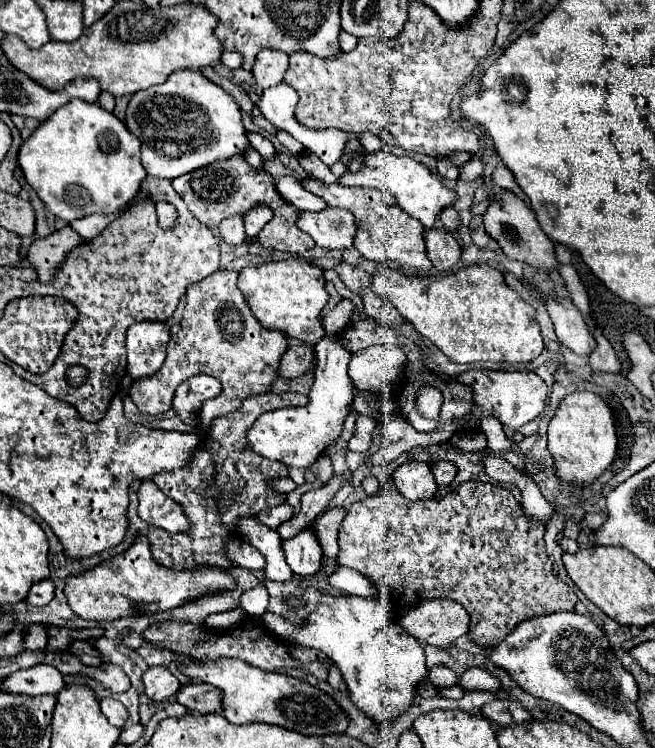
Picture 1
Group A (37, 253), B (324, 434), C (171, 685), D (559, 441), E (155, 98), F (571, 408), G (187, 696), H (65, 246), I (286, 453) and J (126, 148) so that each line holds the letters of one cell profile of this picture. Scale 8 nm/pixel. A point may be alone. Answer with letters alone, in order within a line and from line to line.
A H
B I
C
D F
E
G
J

